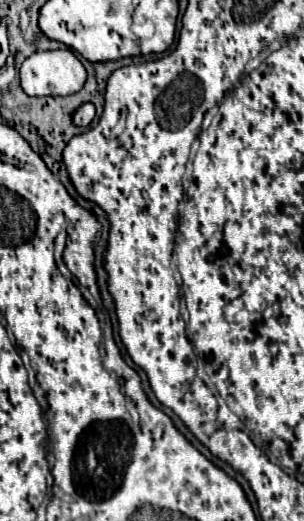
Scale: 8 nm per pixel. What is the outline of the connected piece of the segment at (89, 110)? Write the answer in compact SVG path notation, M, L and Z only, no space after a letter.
M87 102L82 104L78 110L76 110L76 114L74 114L74 124L78 124L78 126L88 126L90 122L92 122L92 118L95 117L95 106L91 102Z

